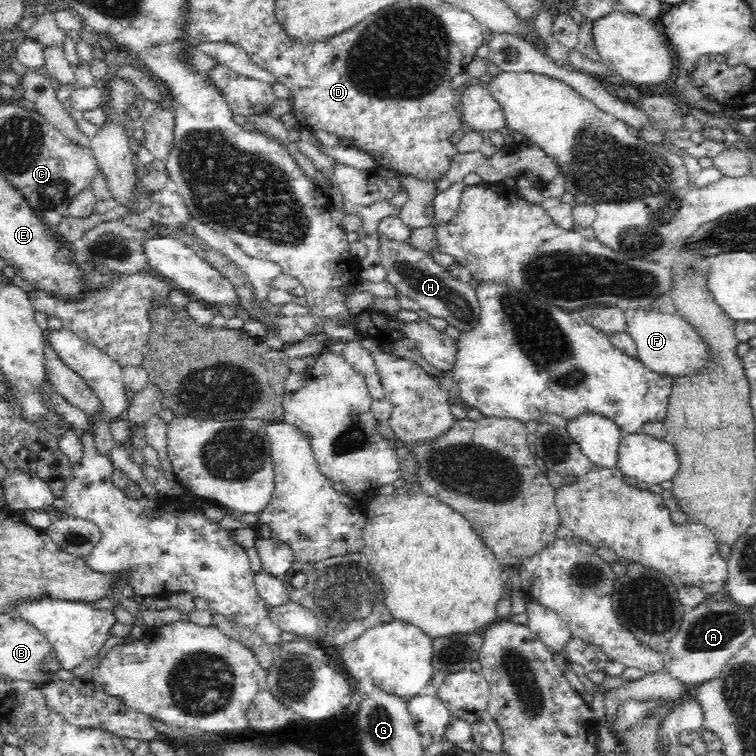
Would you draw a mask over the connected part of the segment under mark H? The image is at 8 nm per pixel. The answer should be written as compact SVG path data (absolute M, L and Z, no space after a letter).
M380 235L379 260L386 269L385 281L394 285L402 296L413 300L430 317L444 319L450 326L461 332L472 331L481 314L474 283L460 282L456 274L447 272L433 260L430 254L409 245L390 242L390 238Z

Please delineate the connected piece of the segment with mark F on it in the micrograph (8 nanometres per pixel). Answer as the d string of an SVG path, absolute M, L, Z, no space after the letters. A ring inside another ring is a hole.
M652 308L627 311L625 330L636 347L636 358L653 372L672 378L696 373L708 358L708 347L696 329L677 313L662 313Z

